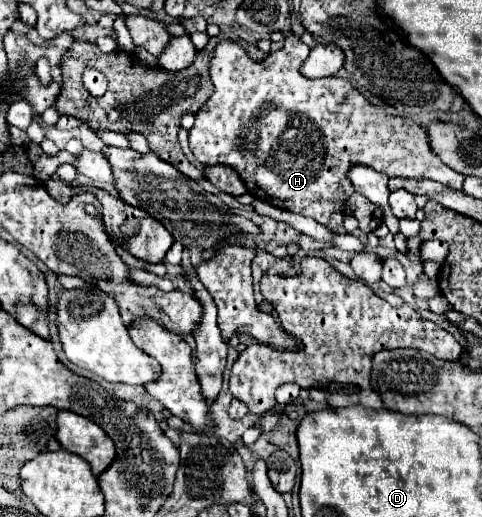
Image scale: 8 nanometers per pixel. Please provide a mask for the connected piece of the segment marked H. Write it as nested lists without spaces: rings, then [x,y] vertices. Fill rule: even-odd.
[[[288,35],[282,49],[268,53],[264,61],[252,61],[236,41],[220,41],[210,61],[214,95],[196,113],[196,123],[190,129],[190,151],[194,157],[206,165],[222,163],[232,167],[254,197],[274,207],[314,217],[334,233],[346,233],[342,209],[354,191],[348,181],[348,169],[352,165],[368,165],[390,179],[432,179],[450,189],[462,189],[464,175],[452,171],[430,151],[424,129],[412,119],[388,115],[384,109],[366,101],[346,79],[304,77],[300,65],[308,53],[310,47],[294,35]]]

